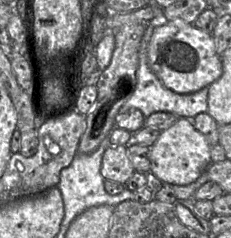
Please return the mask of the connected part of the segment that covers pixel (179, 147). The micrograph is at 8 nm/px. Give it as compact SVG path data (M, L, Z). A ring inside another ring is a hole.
M178 118L171 127L160 132L157 141L149 149L150 172L163 184L180 186L191 184L212 164L211 146L188 118Z

